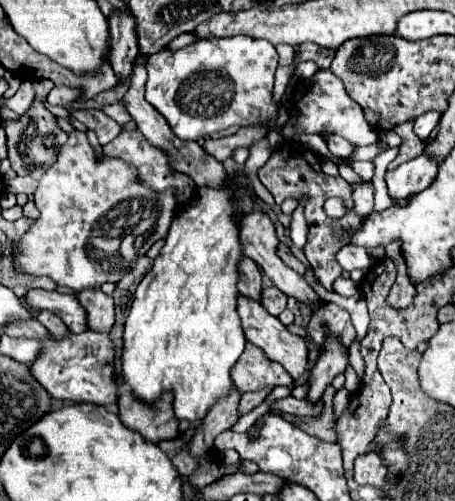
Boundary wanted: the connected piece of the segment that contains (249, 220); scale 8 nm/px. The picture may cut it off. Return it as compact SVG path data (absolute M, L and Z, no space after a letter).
M252 212L252 214L246 214L240 218L240 240L244 244L244 254L248 258L252 258L260 270L274 282L274 286L278 286L286 296L294 296L298 302L302 304L310 304L310 306L320 306L320 296L314 292L314 288L306 282L304 276L296 274L294 270L290 270L282 260L280 256L276 254L276 248L278 248L278 236L276 236L276 228L274 224L270 222L270 218L264 214L264 212Z

